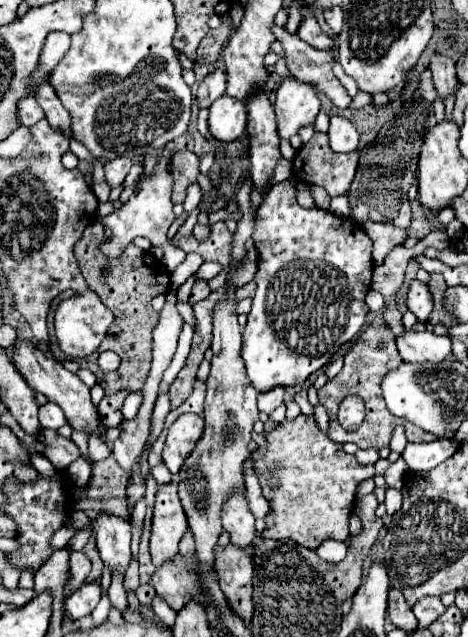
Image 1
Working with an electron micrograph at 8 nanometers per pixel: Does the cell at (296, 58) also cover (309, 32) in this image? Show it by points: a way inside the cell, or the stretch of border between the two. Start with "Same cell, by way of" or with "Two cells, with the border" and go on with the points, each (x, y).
Two cells, with the border (297, 35), (303, 42), (307, 42), (313, 48), (335, 51)

